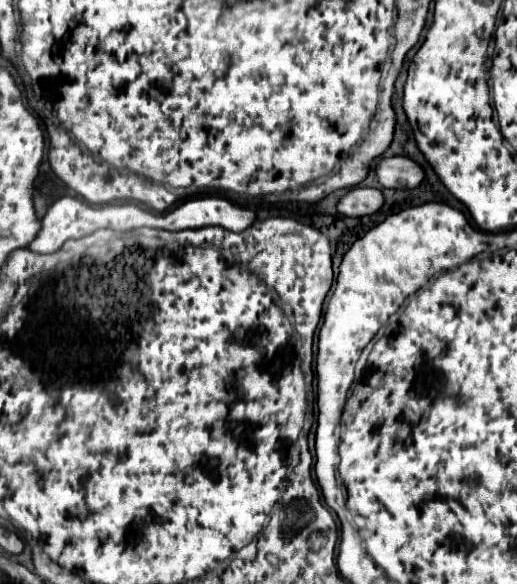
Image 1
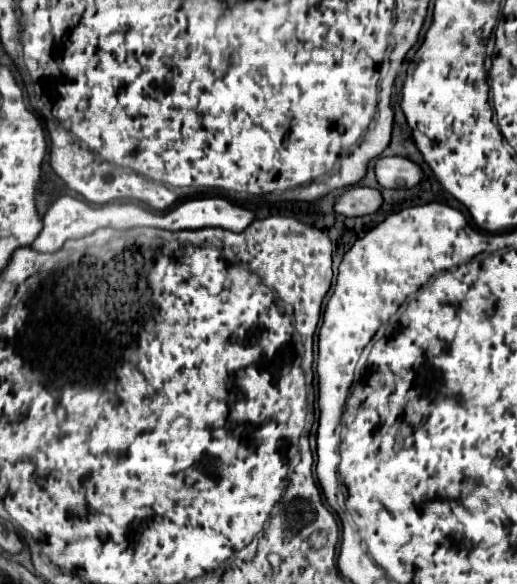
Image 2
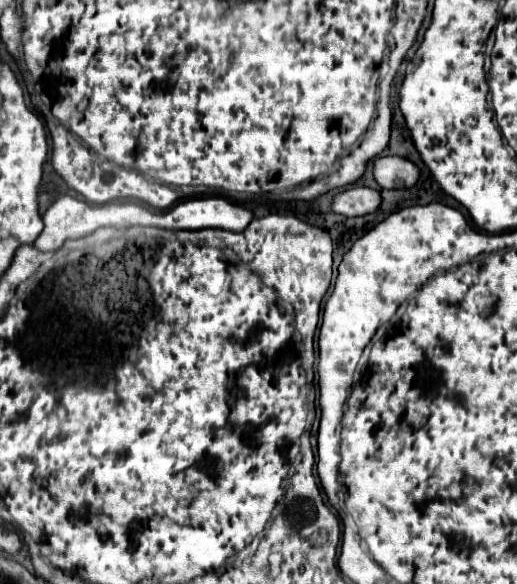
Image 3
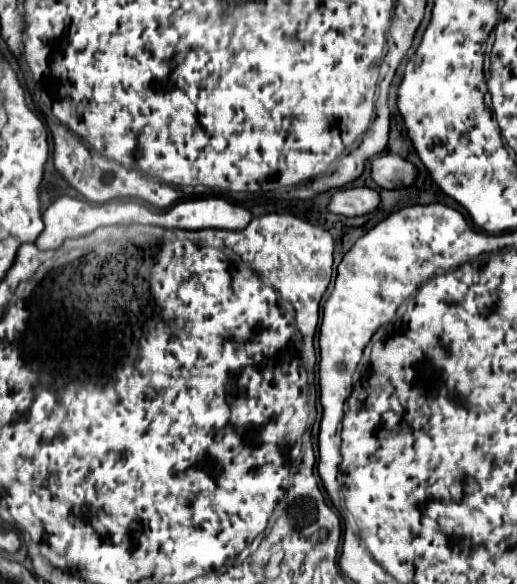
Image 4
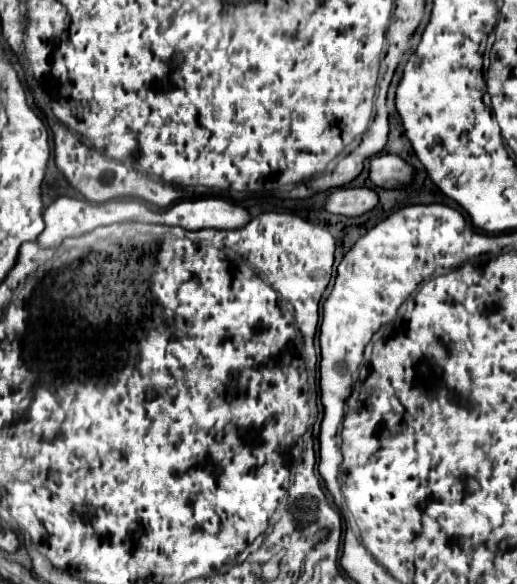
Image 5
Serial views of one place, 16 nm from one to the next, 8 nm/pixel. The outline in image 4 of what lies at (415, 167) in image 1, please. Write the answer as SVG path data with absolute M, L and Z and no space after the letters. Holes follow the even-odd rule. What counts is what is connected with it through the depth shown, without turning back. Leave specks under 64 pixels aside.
M376 156L372 160L372 178L380 188L404 188L416 182L418 168L400 156Z

